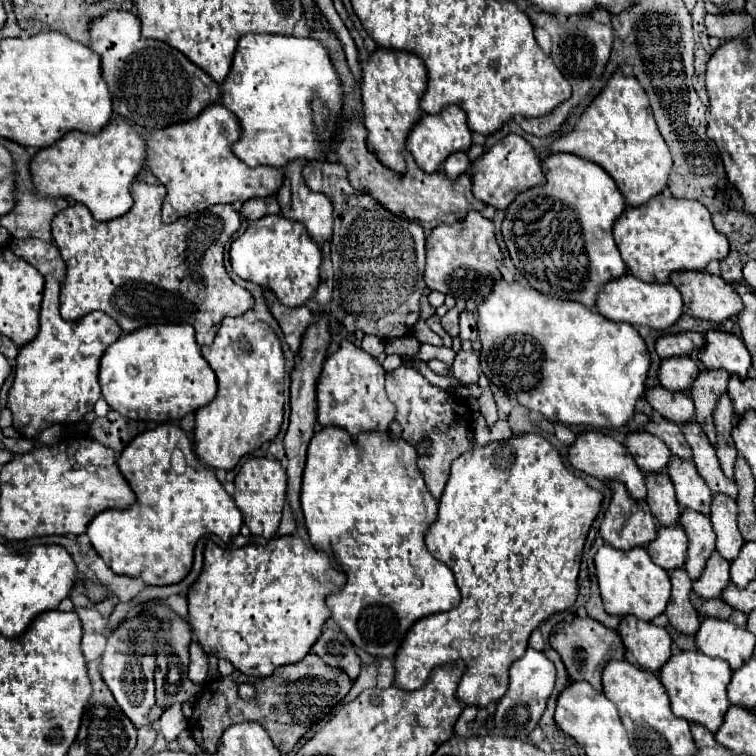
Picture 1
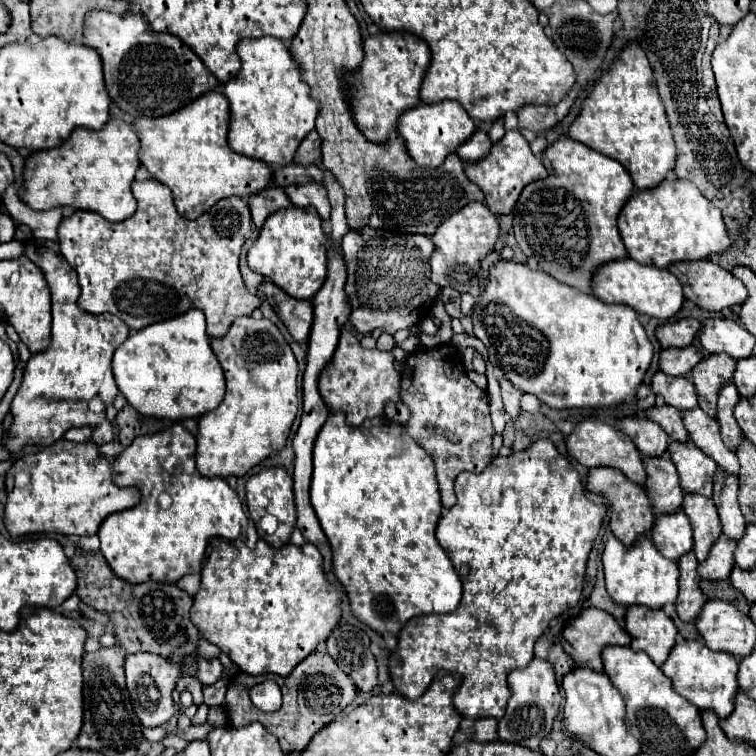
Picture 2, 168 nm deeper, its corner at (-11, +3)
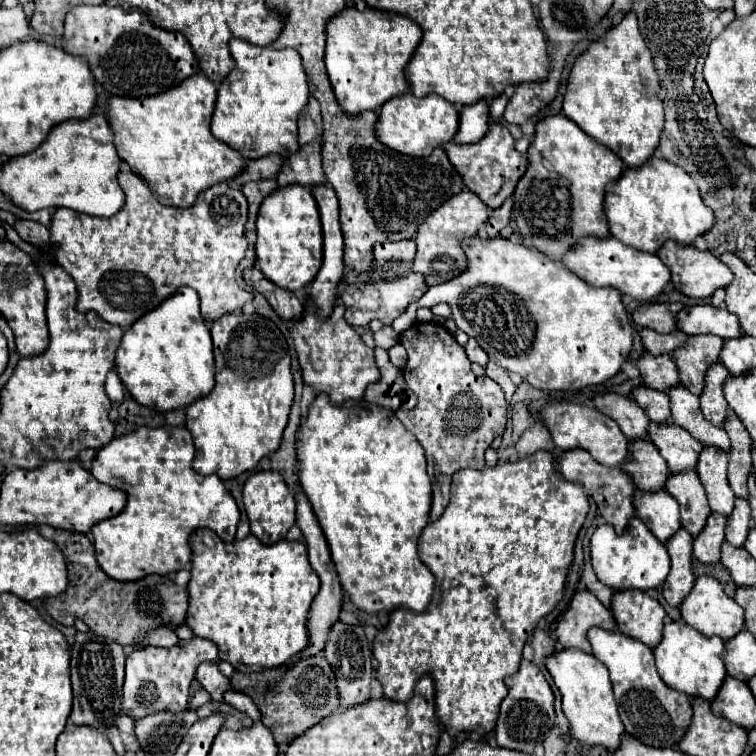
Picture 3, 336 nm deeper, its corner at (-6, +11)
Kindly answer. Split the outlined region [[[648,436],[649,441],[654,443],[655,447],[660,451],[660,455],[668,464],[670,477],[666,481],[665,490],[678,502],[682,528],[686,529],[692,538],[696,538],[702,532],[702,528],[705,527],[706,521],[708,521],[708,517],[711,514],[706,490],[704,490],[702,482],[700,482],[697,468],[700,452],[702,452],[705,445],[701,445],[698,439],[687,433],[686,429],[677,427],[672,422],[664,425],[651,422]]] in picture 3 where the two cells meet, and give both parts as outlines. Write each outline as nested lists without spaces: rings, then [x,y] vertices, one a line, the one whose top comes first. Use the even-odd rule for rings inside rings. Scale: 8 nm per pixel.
[[[651,422],[648,436],[668,464],[670,474],[698,470],[698,458],[705,445],[701,445],[686,429],[672,422],[664,425]]]
[[[698,470],[670,474],[665,490],[678,502],[682,528],[692,538],[698,537],[711,514]]]

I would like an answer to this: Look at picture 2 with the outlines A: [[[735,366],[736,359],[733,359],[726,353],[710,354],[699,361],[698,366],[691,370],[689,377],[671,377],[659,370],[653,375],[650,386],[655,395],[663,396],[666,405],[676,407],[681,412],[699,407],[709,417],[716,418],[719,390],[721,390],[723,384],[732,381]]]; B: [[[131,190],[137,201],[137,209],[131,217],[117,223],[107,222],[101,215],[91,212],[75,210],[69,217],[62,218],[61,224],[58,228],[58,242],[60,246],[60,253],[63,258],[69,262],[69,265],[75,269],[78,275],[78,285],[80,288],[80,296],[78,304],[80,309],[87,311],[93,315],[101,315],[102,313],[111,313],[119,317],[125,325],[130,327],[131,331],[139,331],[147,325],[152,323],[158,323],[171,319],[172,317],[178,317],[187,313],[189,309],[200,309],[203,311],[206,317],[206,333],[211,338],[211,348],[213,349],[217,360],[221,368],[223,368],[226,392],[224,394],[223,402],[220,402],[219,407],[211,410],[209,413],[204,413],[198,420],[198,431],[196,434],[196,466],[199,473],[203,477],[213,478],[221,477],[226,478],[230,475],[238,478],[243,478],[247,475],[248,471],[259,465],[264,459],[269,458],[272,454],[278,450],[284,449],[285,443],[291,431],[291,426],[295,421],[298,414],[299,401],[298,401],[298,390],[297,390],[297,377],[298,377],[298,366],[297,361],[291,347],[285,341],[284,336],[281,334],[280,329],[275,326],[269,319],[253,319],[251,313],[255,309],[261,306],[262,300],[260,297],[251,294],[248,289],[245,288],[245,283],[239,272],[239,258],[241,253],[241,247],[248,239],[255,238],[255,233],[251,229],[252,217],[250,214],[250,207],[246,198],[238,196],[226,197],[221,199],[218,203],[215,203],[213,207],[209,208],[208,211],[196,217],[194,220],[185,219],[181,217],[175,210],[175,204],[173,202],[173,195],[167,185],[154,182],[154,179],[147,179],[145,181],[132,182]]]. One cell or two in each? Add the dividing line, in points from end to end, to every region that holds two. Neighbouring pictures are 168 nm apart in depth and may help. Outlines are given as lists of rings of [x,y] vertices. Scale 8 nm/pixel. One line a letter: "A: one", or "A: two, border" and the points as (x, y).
A: two, border (689, 377), (695, 387), (698, 406)
B: two, border (249, 316), (239, 316), (220, 337), (211, 338)

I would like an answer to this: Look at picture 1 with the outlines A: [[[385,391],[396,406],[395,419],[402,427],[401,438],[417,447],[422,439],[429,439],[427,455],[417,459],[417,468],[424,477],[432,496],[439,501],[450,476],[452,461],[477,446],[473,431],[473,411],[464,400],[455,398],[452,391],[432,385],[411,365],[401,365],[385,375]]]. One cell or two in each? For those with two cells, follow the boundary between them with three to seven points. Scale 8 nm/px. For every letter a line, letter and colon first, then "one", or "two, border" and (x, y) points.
A: one

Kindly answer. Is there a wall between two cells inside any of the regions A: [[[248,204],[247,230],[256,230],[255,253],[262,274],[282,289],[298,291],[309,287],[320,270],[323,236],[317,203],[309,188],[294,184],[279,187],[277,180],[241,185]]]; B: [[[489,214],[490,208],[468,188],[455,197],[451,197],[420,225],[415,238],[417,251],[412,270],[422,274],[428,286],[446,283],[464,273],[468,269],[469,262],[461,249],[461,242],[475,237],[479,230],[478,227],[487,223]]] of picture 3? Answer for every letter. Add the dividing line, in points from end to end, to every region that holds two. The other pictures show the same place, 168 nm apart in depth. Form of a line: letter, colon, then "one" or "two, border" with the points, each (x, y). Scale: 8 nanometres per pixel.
A: two, border (279, 188), (276, 188), (260, 204), (257, 210), (255, 228)
B: one

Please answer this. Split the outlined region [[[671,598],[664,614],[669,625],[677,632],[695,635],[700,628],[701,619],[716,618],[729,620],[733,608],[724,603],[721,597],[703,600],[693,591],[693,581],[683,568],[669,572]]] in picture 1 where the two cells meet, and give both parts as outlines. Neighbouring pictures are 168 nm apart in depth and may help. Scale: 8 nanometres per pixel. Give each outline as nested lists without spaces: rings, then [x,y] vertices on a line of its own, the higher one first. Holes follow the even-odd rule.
[[[683,568],[672,570],[669,575],[671,598],[664,614],[668,617],[671,628],[675,628],[680,634],[695,635],[700,628],[701,617],[690,600],[693,581]]]
[[[692,591],[690,600],[701,619],[716,618],[718,620],[729,620],[732,615],[733,608],[724,603],[724,599],[721,597],[713,598],[713,600],[703,600],[703,598],[698,597]]]

